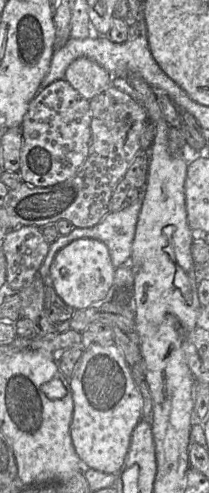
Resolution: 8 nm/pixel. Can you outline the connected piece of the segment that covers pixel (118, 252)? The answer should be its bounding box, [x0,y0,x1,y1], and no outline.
[39,190,144,278]

